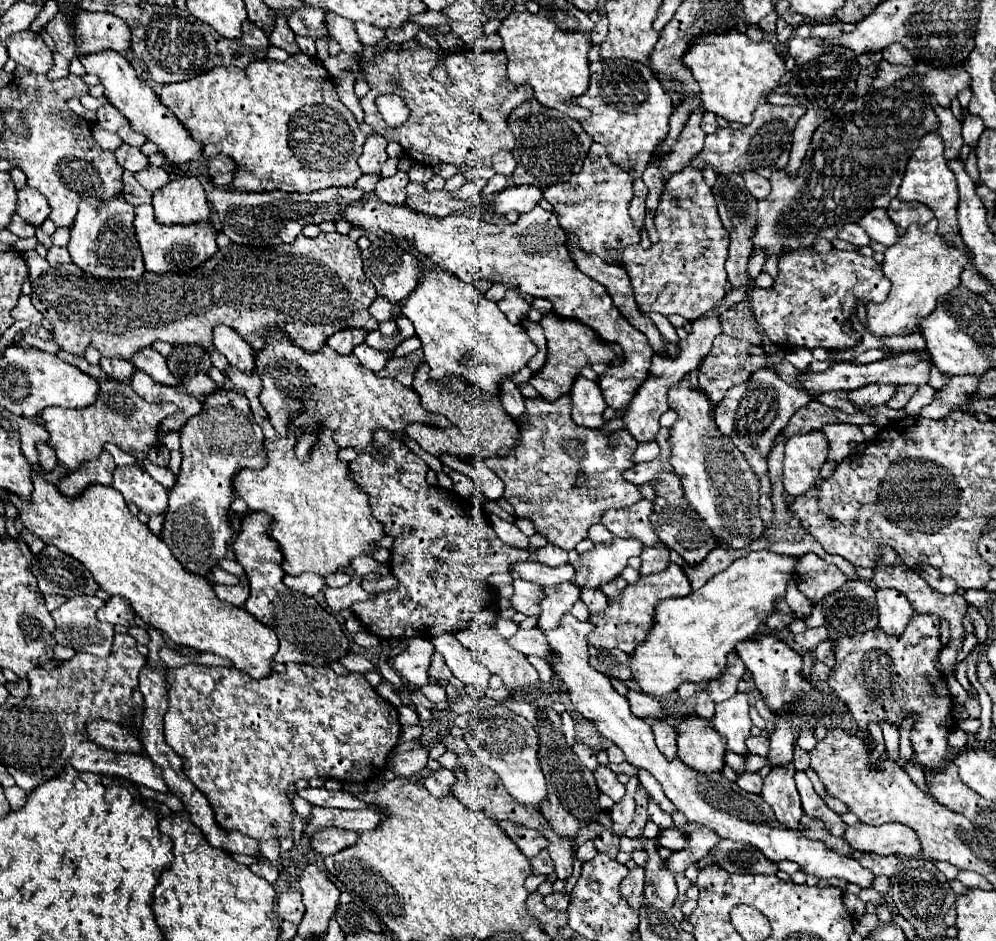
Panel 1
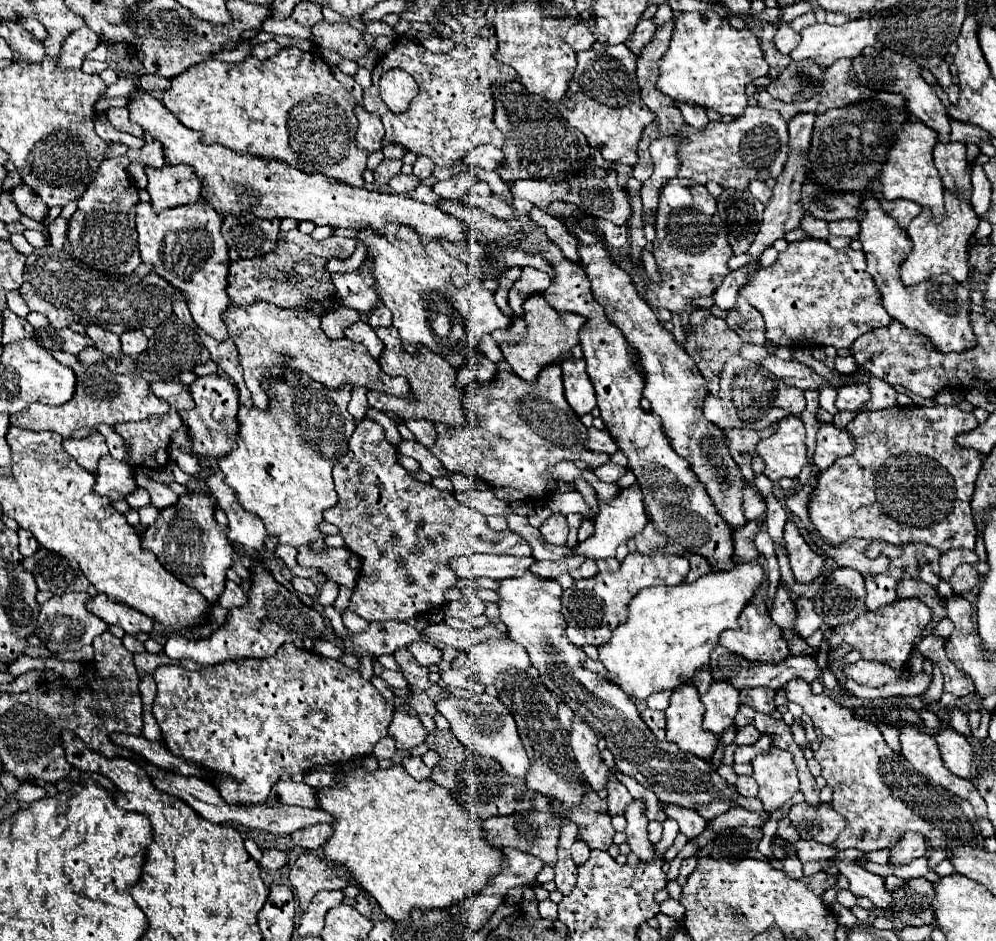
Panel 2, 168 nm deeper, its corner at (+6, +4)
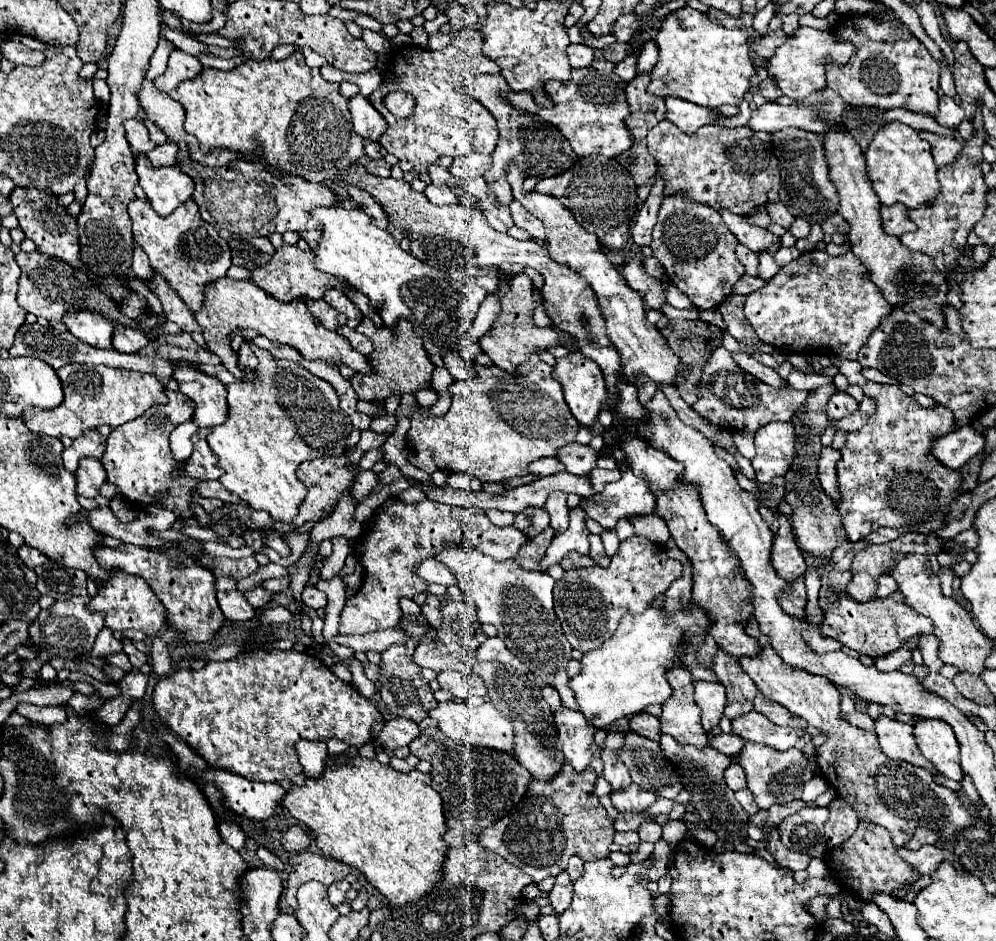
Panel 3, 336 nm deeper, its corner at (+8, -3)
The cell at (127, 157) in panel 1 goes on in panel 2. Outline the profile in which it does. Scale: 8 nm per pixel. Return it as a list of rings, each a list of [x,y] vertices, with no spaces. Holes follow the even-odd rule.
[[[150,141],[140,149],[128,149],[126,157],[130,161],[138,161],[144,167],[156,167],[160,169],[164,165],[164,155],[162,155],[162,145],[158,145],[158,141]]]

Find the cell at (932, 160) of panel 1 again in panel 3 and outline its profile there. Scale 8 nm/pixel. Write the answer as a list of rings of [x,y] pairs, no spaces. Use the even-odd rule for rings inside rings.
[[[888,122],[882,126],[870,146],[864,152],[866,158],[866,174],[872,182],[872,190],[878,194],[884,206],[892,206],[894,202],[904,204],[906,208],[918,208],[920,204],[932,204],[932,200],[940,192],[936,164],[930,154],[930,144],[920,140],[916,130],[902,122]]]

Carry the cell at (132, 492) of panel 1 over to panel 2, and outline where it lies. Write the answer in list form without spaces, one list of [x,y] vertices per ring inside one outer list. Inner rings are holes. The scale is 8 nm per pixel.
[[[106,455],[102,457],[98,465],[98,477],[96,477],[96,491],[104,497],[110,497],[112,501],[124,501],[130,493],[138,489],[132,467],[128,463],[116,461],[114,457]]]

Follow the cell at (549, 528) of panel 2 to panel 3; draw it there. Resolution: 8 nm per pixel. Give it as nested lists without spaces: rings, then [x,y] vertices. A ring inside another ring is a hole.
[[[554,492],[546,500],[546,510],[550,514],[550,526],[556,530],[556,534],[564,532],[568,528],[568,504],[566,504],[568,494],[564,492]]]

